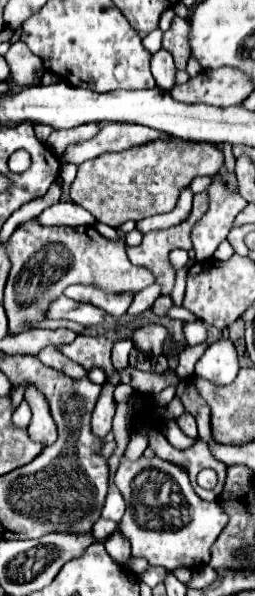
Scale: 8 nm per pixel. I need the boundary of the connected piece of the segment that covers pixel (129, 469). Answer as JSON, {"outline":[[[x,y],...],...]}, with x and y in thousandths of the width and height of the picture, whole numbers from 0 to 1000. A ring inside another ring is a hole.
{"outline":[[[557,765],[541,775],[478,768],[447,812],[494,842],[463,889],[510,906],[525,936],[573,936],[588,950],[635,950],[651,956],[816,946],[824,919],[894,879],[894,866],[855,842],[800,842],[753,826],[722,789],[620,765],[596,772]]]}

